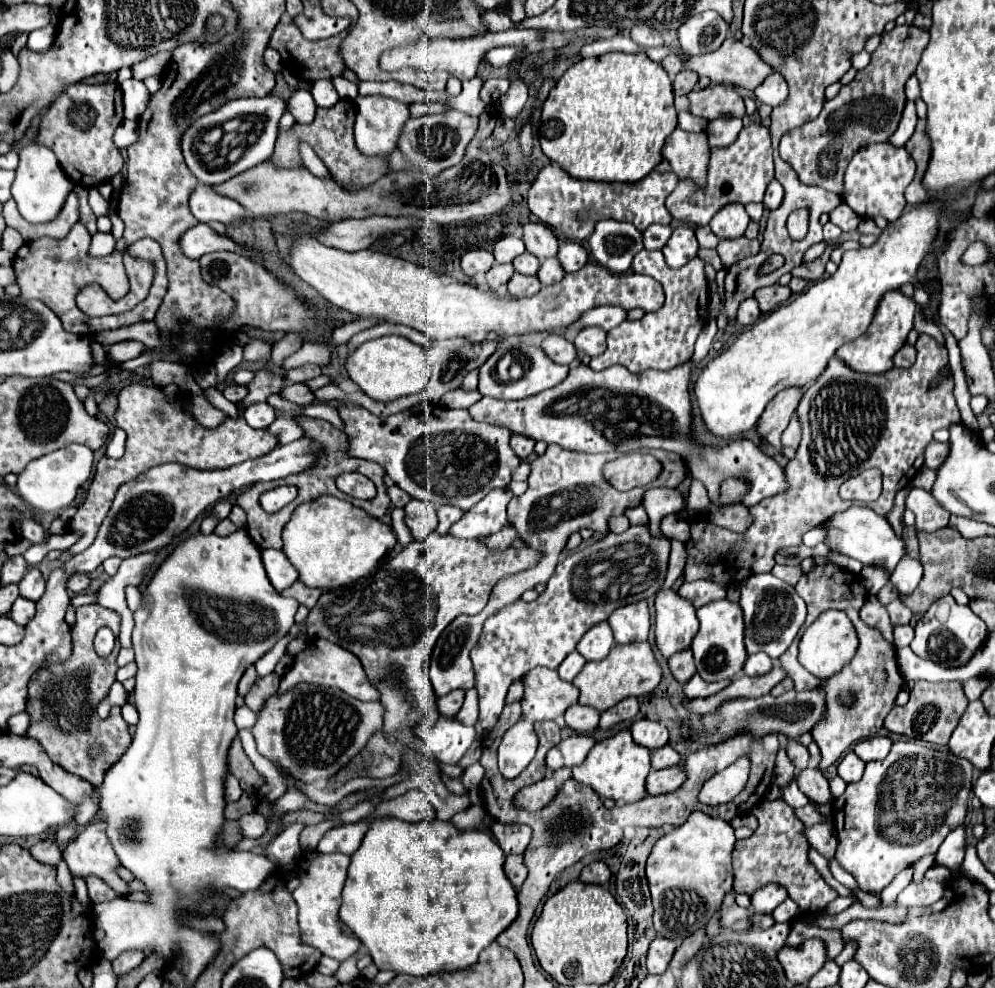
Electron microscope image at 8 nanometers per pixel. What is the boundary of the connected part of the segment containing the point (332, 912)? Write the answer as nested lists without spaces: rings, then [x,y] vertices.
[[[315,853],[309,861],[307,857],[301,857],[299,865],[303,865],[301,885],[293,891],[293,899],[297,901],[297,907],[299,907],[301,939],[317,947],[323,955],[333,957],[337,961],[345,961],[359,949],[359,941],[345,935],[337,925],[337,911],[341,907],[341,891],[343,891],[343,883],[347,877],[349,857],[343,853],[327,853],[327,855]]]

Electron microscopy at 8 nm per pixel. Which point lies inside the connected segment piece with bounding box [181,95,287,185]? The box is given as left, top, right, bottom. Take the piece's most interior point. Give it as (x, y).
(260, 115)

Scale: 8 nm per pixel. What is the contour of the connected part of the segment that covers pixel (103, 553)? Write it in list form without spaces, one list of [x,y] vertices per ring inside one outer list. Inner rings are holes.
[[[297,439],[289,445],[277,445],[267,455],[261,455],[251,461],[243,461],[239,465],[217,469],[217,471],[197,471],[177,463],[167,463],[141,473],[135,481],[125,483],[119,487],[113,505],[99,527],[99,533],[89,549],[71,557],[65,567],[77,573],[91,573],[95,571],[105,559],[109,557],[133,557],[145,551],[163,549],[169,545],[177,535],[181,535],[201,513],[205,513],[211,505],[225,499],[229,493],[249,487],[259,481],[273,481],[279,477],[287,477],[299,471],[305,471],[315,463],[317,447],[303,439]]]

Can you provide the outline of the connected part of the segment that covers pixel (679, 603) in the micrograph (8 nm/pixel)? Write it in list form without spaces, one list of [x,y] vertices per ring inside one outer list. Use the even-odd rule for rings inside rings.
[[[663,589],[655,597],[655,645],[665,659],[689,649],[699,629],[695,607],[679,599],[673,589]]]

